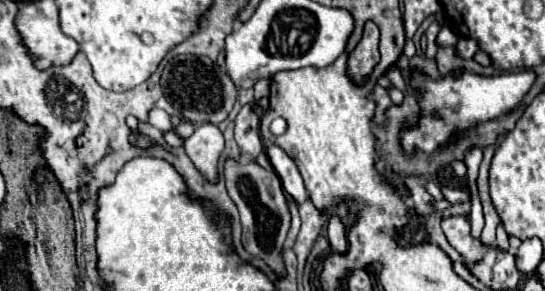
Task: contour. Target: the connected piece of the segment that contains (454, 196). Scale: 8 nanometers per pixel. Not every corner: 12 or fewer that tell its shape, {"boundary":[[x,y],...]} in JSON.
{"boundary":[[441,188],[451,204],[469,202],[469,194],[459,188]]}

